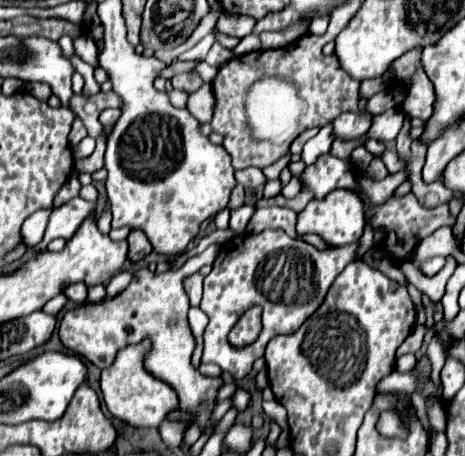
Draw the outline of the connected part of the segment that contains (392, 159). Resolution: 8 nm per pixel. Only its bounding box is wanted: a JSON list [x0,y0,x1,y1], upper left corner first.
[382,151,406,175]

